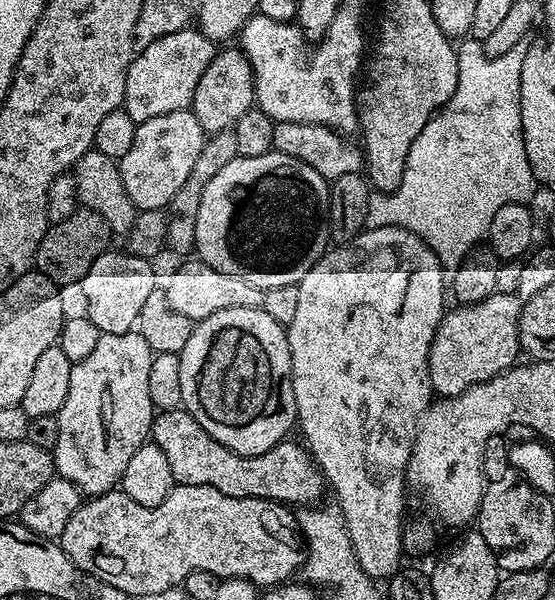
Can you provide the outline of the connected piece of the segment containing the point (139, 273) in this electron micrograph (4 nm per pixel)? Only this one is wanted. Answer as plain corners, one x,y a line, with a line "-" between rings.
121,249
113,250
106,250
104,255
100,255
79,284
81,295
85,298
84,314
89,316
102,335
122,335
134,330
147,297
151,297
151,293
159,287
159,279
157,283
157,275
153,272
154,264
150,260
140,259

